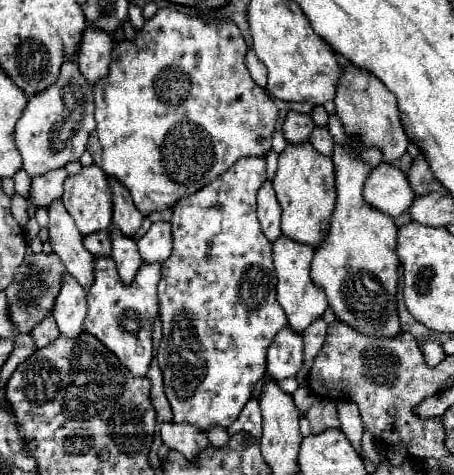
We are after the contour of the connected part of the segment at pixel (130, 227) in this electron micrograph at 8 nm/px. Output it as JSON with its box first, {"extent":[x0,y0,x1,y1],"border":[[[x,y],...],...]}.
{"extent":[109,178,143,238],"border":[[[109,178],[109,182],[113,188],[113,226],[119,228],[125,236],[133,238],[141,228],[143,214],[135,210],[135,204],[131,202],[131,194],[127,194],[127,190],[119,186],[119,182],[115,182],[113,178]]]}

